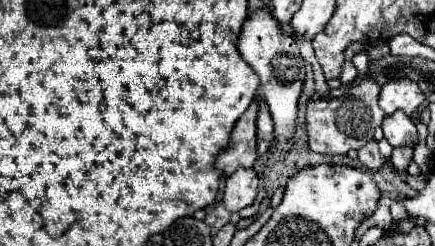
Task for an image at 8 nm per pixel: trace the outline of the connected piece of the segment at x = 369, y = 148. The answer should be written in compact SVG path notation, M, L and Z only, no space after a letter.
M377 140L367 142L367 144L359 150L359 160L361 160L361 164L365 164L369 170L379 170L379 168L383 168L383 166L389 164L387 158L381 156L379 146L377 146Z

